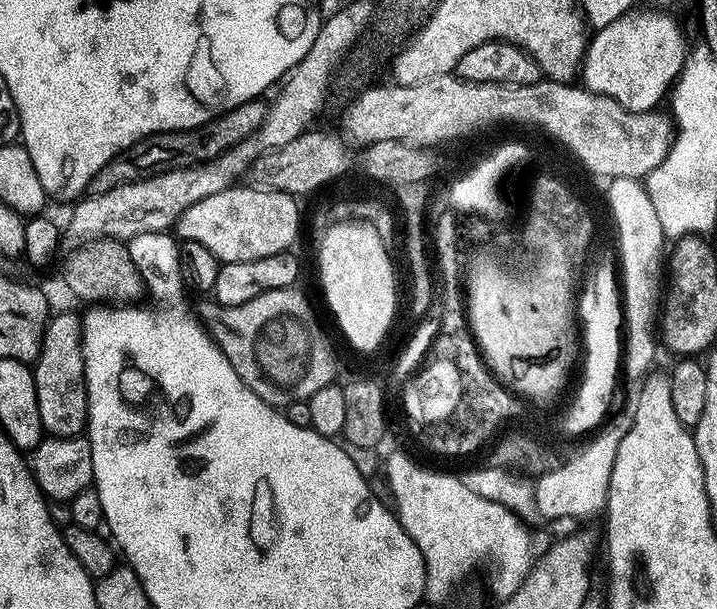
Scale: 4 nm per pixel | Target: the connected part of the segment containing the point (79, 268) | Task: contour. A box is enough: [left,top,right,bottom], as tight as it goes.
[62,237,145,306]

